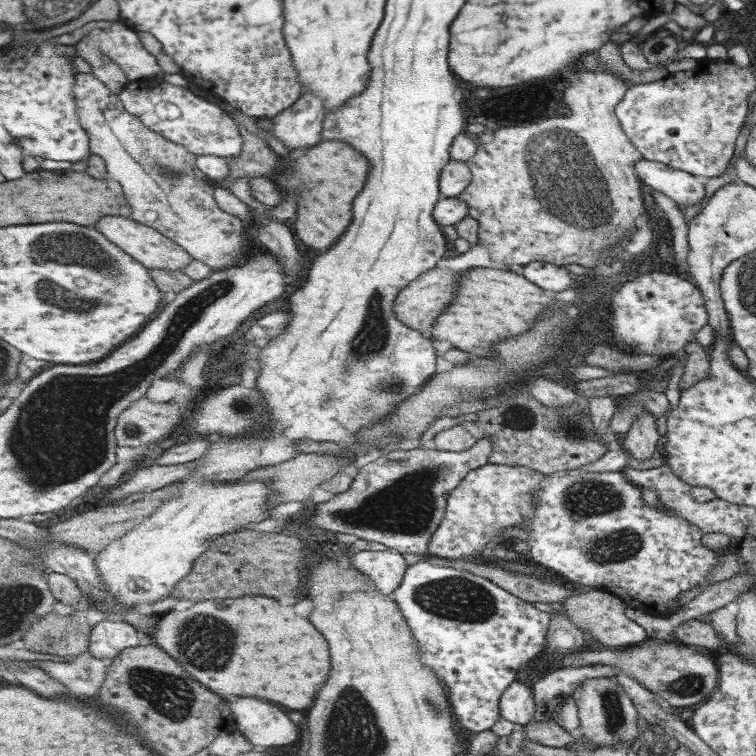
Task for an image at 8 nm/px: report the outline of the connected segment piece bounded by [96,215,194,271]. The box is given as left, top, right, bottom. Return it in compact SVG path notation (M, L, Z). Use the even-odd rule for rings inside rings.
M104 216L96 226L101 229L101 233L109 240L112 240L117 246L128 252L135 260L141 261L148 269L157 268L180 271L183 266L187 266L194 259L191 253L187 252L176 241L169 239L149 225L133 220L131 217Z

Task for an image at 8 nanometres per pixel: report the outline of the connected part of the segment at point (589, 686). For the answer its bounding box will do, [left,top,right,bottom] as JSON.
[571,677,638,748]

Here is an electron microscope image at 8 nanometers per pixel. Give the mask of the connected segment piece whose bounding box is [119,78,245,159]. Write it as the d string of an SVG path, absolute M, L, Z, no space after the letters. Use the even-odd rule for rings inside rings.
M163 78L139 79L129 82L119 95L125 108L141 119L145 126L182 144L193 154L217 155L227 159L239 156L244 151L245 139L233 116L221 106L197 96L189 88L185 89L185 85L175 86Z

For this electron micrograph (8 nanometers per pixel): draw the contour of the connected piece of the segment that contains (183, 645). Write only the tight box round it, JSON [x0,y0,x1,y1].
[146,595,329,710]

